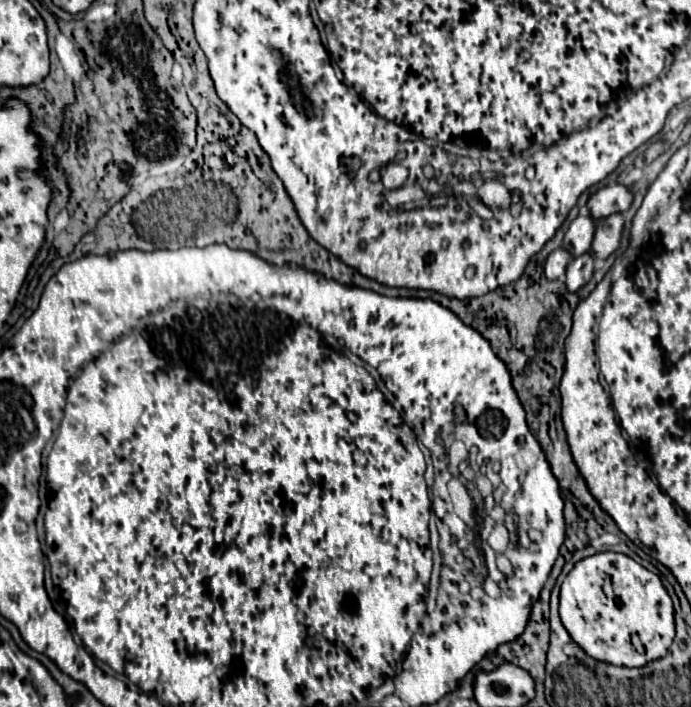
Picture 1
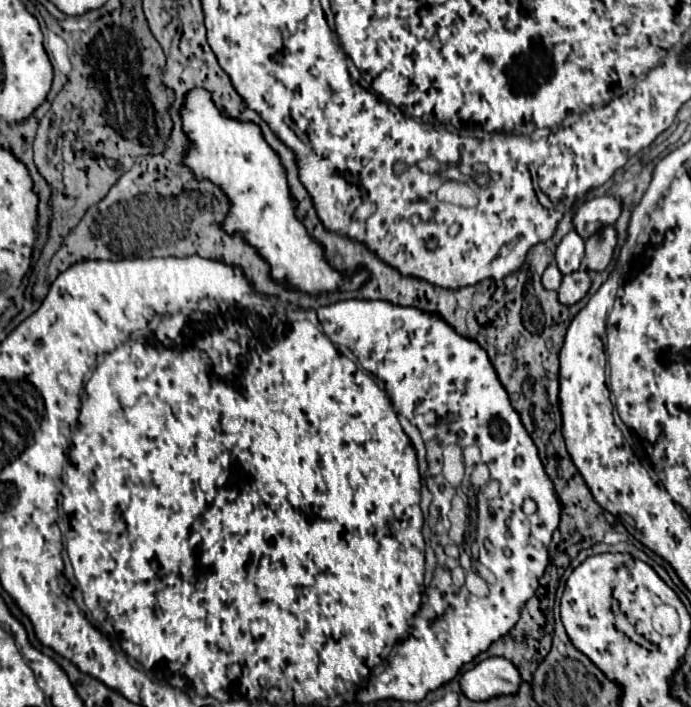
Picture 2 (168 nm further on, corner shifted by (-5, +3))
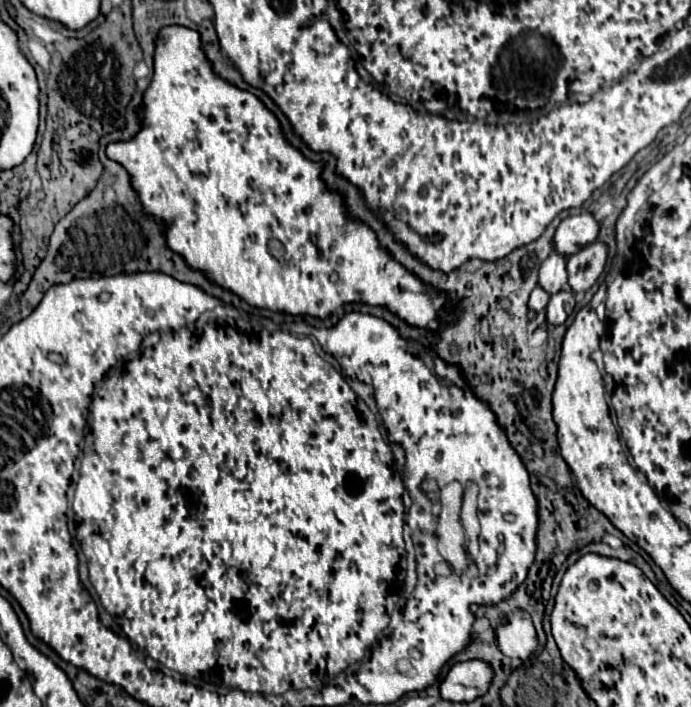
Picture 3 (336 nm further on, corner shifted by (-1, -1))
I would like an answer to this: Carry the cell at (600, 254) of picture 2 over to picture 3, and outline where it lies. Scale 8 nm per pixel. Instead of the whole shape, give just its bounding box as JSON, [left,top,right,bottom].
[567,242,607,292]

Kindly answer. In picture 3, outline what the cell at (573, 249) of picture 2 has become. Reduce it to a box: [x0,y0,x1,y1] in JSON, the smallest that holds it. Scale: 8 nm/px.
[539,252,567,294]

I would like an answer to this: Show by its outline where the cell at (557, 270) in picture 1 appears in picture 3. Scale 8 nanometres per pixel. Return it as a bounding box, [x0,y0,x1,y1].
[529,286,549,314]

